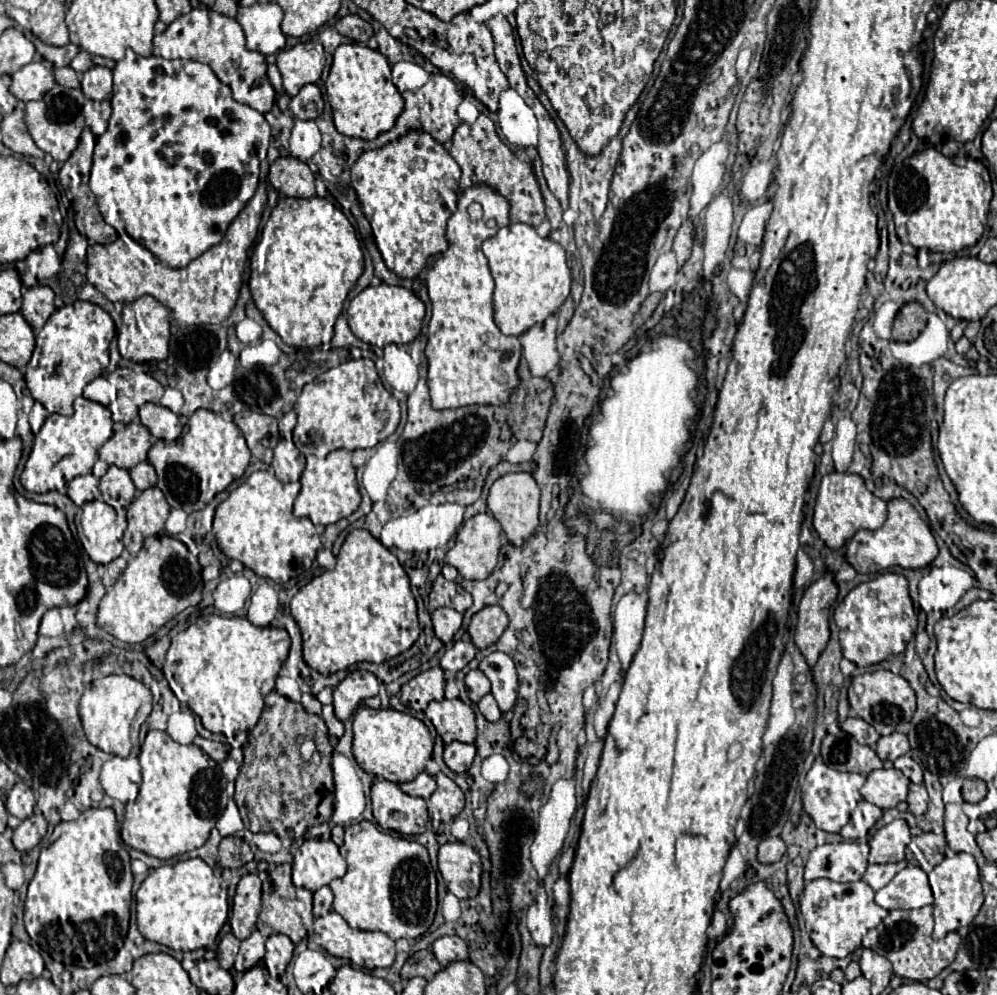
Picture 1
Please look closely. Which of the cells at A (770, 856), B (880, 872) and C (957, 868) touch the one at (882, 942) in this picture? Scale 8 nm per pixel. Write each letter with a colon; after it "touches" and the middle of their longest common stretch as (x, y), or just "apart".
A: apart
B: apart
C: touches (933, 926)

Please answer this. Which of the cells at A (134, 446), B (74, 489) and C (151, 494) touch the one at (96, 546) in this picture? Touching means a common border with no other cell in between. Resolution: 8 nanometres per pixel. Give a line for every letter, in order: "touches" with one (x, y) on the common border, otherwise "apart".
A: apart
B: touches (91, 500)
C: touches (123, 533)

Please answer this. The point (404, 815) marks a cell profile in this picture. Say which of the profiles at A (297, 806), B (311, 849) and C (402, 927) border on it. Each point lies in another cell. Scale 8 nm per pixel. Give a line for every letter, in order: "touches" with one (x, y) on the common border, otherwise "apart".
A: apart
B: apart
C: touches (383, 828)

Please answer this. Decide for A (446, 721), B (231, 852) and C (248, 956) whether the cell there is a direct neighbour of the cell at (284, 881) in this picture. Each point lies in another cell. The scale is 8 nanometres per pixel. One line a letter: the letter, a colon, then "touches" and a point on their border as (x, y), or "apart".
A: apart
B: apart
C: touches (260, 933)

